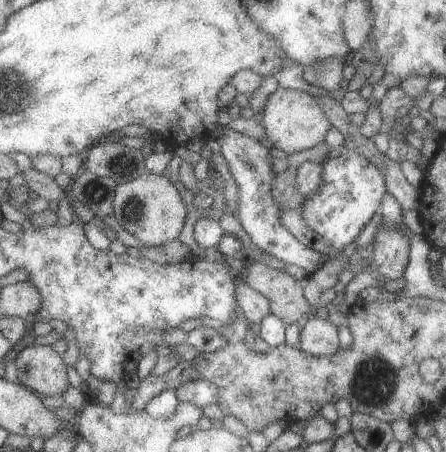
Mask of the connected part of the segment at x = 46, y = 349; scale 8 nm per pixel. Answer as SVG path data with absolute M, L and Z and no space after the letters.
M34 343L19 352L16 358L18 377L22 385L42 397L64 395L71 386L67 378L67 364L53 346Z

